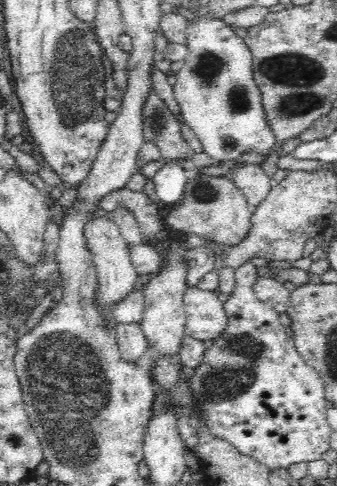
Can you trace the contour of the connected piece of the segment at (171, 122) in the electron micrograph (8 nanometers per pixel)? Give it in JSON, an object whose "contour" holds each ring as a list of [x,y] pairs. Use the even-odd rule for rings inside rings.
{"contour":[[[152,85],[142,104],[142,136],[144,142],[154,143],[163,158],[187,159],[195,152],[181,133],[180,120],[155,93]]]}

